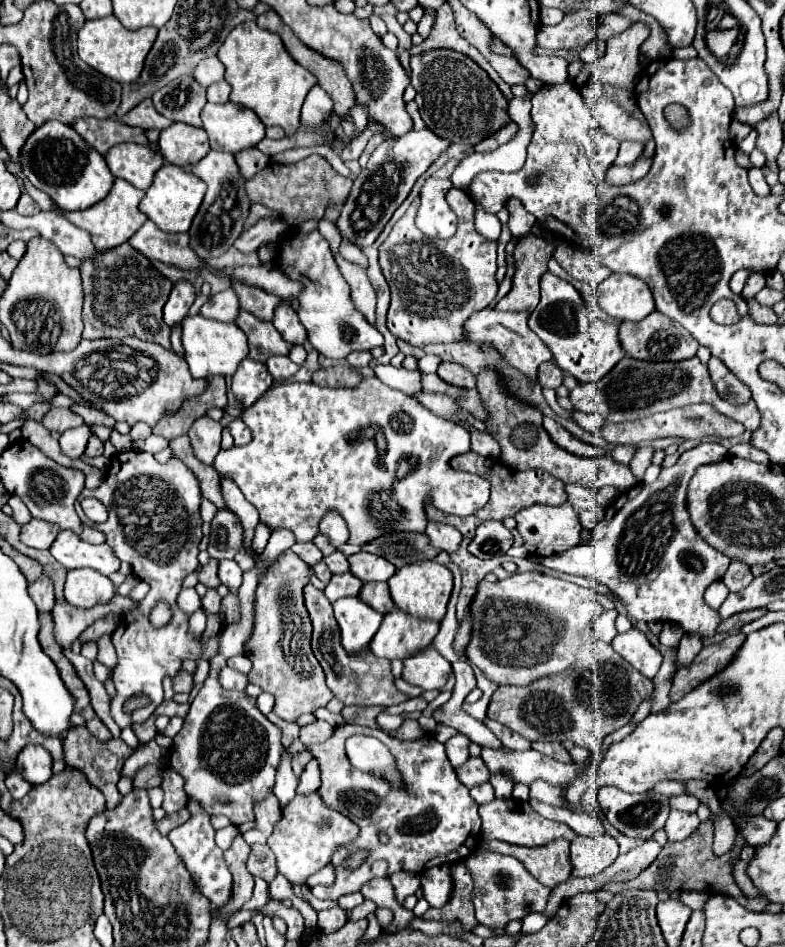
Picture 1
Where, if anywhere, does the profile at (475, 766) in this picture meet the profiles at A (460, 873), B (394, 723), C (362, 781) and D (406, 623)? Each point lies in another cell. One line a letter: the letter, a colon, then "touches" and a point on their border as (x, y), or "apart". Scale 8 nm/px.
A: apart
B: apart
C: touches (460, 780)
D: apart

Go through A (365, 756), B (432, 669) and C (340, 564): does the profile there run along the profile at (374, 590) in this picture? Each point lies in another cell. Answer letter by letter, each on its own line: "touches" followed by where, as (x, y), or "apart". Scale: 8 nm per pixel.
A: apart
B: apart
C: apart

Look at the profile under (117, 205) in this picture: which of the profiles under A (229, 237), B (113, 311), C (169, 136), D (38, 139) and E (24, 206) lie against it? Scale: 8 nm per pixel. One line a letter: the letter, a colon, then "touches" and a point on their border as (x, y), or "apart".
A: apart
B: touches (113, 246)
C: apart
D: touches (58, 205)
E: touches (33, 199)

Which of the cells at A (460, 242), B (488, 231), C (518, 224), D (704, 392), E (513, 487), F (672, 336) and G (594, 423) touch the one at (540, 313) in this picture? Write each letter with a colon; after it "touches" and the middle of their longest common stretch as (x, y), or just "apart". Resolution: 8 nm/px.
A: apart
B: apart
C: apart
D: touches (605, 374)
E: apart
F: touches (621, 345)
G: apart

